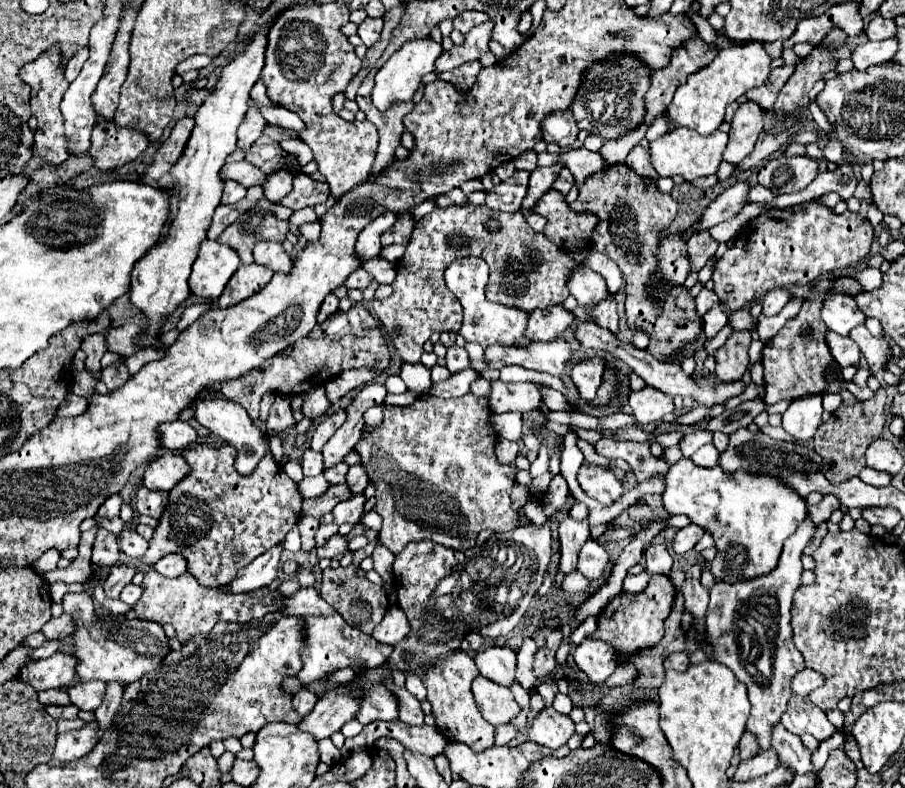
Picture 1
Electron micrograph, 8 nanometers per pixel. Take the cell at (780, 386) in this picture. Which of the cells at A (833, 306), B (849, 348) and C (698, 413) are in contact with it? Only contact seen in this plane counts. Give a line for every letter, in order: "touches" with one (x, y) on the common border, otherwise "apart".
A: touches (824, 304)
B: touches (830, 350)
C: apart

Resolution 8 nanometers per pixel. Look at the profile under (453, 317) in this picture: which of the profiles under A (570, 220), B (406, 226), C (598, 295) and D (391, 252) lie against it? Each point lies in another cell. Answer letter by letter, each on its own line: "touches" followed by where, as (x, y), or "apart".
A: touches (555, 243)
B: touches (411, 233)
C: touches (570, 278)
D: touches (402, 256)

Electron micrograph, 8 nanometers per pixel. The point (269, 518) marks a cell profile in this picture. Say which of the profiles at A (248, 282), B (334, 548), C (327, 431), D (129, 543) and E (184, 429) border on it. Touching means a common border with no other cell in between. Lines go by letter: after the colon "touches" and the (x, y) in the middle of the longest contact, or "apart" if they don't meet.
A: apart
B: apart
C: apart
D: touches (145, 551)
E: touches (189, 445)

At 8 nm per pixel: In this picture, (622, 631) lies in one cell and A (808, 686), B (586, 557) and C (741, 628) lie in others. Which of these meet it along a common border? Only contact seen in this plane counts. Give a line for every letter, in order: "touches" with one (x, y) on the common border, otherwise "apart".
A: apart
B: apart
C: apart

